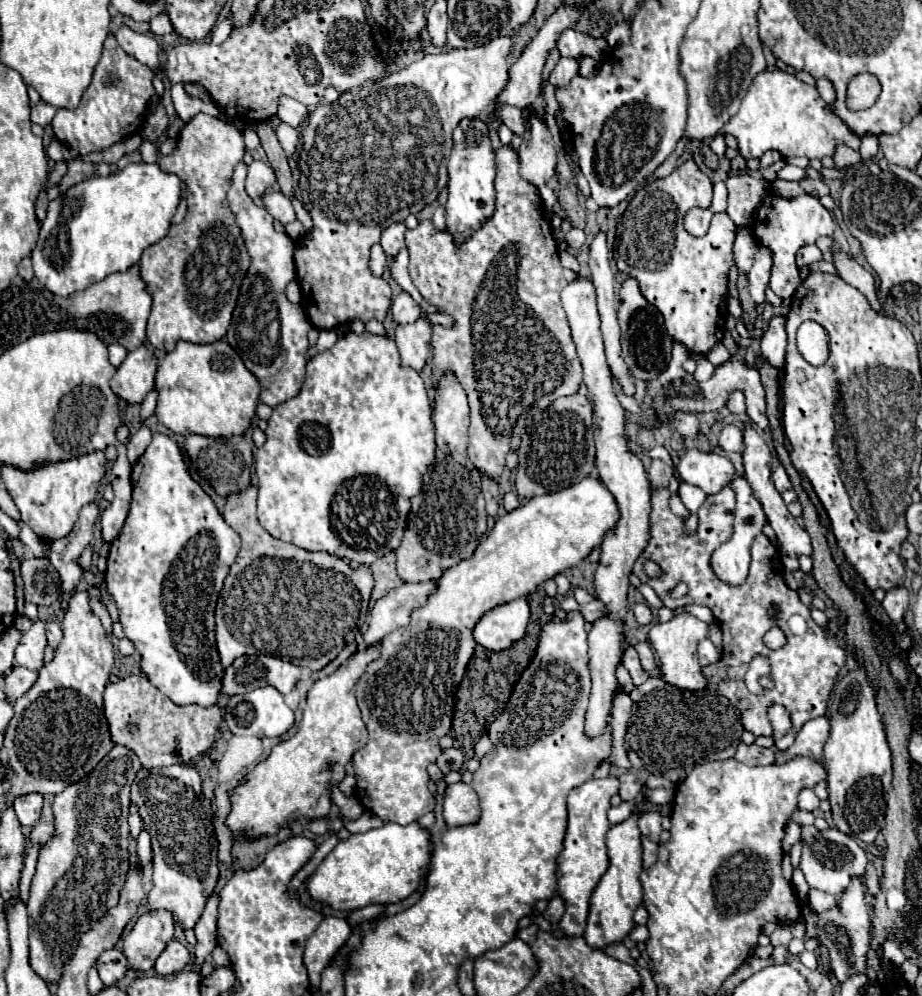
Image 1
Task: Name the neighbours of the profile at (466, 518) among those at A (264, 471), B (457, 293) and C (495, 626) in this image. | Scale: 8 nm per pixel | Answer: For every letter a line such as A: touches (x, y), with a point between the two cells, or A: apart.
A: touches (421, 478)
B: touches (468, 414)
C: apart

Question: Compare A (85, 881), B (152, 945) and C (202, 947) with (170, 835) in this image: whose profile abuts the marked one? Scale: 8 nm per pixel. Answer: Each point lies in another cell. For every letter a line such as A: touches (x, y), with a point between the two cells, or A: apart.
A: touches (131, 784)
B: touches (166, 912)
C: touches (203, 910)

